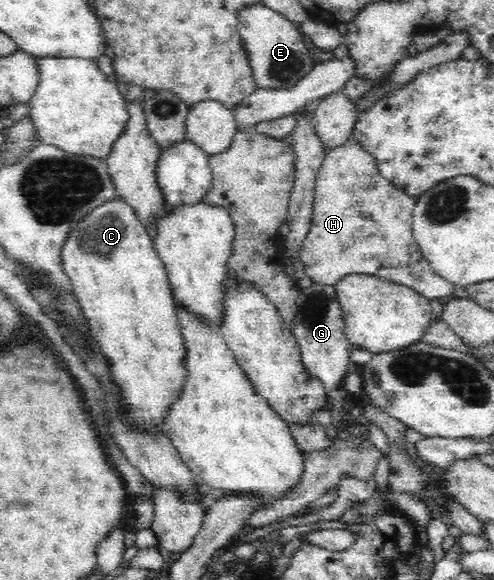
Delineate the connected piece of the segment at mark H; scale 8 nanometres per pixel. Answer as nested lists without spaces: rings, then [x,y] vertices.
[[[352,135],[344,146],[327,150],[322,166],[316,174],[316,192],[312,204],[310,232],[301,246],[298,259],[304,264],[306,281],[316,284],[336,284],[349,274],[380,277],[390,282],[410,287],[430,300],[438,298],[445,301],[453,297],[456,285],[438,276],[416,244],[412,224],[413,206],[417,198],[394,187],[378,169],[376,159],[364,150]]]

